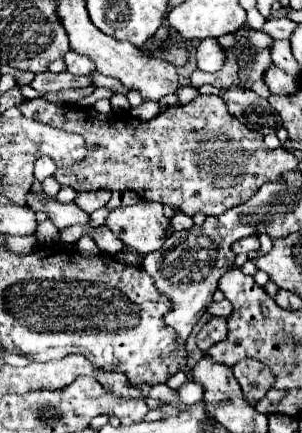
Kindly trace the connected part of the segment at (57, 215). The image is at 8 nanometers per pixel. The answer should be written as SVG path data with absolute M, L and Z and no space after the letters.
M32 191L28 193L28 199L26 199L26 205L30 205L34 211L44 211L50 221L58 227L58 229L66 229L66 227L72 227L72 225L90 225L90 215L80 211L80 207L76 207L74 203L58 203L56 199L36 199L32 197Z

